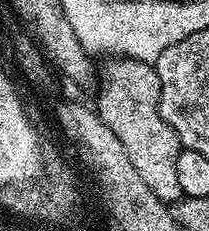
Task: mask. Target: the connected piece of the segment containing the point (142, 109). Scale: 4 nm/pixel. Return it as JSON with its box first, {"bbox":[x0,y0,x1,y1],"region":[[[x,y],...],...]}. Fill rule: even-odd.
{"bbox":[96,58,184,203],"region":[[[111,58],[102,75],[108,79],[98,97],[96,112],[122,141],[138,174],[158,200],[175,203],[184,197],[178,183],[178,155],[182,146],[178,135],[160,114],[160,80],[155,64],[128,58]]]}

